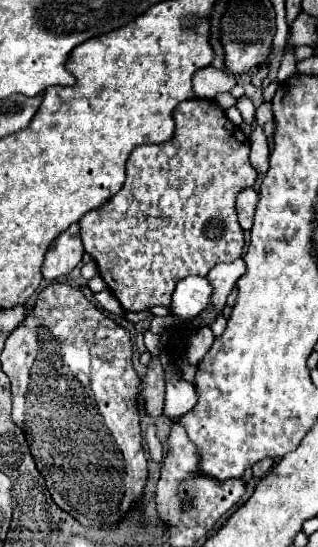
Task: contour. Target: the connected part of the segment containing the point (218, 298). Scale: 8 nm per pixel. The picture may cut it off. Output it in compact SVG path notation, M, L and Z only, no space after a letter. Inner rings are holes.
M242 258L226 264L216 264L214 270L210 270L208 280L214 284L214 296L212 296L212 306L222 308L228 294L234 290L236 282L240 276L246 274L246 264Z

